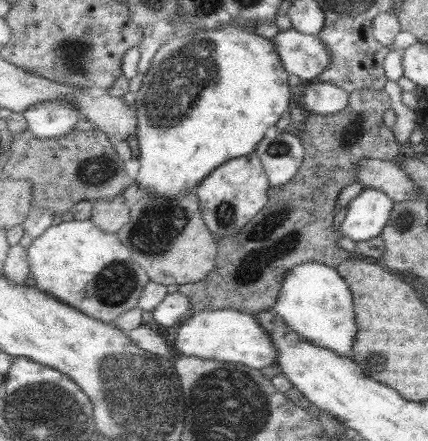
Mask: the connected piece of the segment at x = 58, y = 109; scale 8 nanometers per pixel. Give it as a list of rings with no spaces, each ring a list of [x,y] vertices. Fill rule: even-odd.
[[[52,100],[32,106],[23,113],[30,132],[44,139],[62,138],[75,130],[82,116],[70,100]]]

